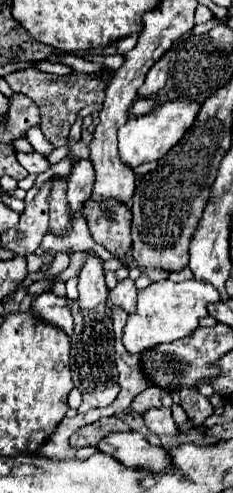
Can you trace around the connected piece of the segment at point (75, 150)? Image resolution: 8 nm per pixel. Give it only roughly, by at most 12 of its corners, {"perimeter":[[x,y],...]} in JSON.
{"perimeter":[[79,138],[69,144],[71,166],[89,156],[89,146]]}

